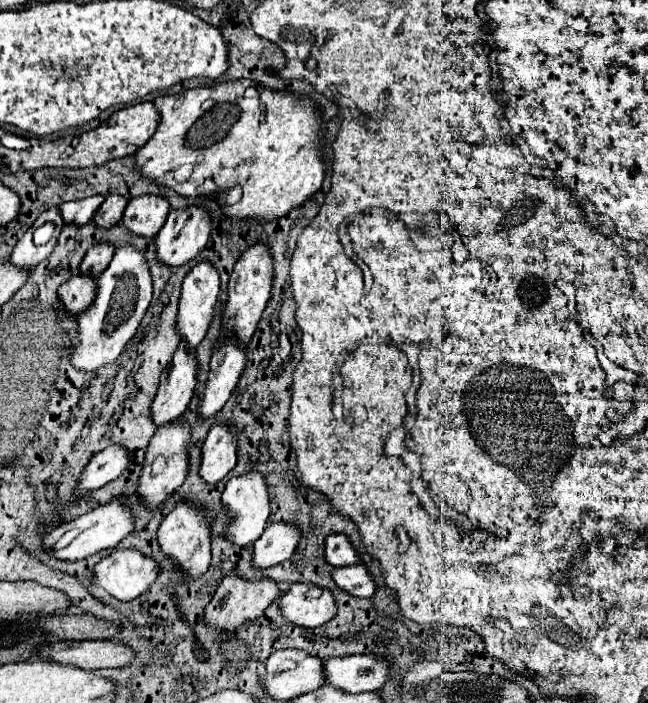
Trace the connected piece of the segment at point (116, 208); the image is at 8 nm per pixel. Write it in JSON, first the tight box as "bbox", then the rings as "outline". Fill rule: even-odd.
{"bbox":[92,194,128,228],"outline":[[[114,194],[106,196],[106,200],[100,204],[96,214],[92,216],[92,222],[98,228],[112,228],[114,224],[118,224],[122,220],[126,204],[128,204],[128,200],[124,196],[114,196]]]}

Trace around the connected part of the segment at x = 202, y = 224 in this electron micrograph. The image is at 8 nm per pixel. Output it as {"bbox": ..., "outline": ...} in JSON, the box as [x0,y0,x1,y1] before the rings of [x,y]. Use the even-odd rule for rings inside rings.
{"bbox":[154,206,210,268],"outline":[[[190,206],[186,210],[170,210],[166,224],[154,240],[160,264],[176,268],[196,258],[208,242],[210,226],[210,216],[202,208]]]}

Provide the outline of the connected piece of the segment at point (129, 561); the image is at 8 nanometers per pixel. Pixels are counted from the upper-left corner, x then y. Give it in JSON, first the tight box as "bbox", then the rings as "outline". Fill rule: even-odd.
{"bbox":[94,550,156,600],"outline":[[[114,550],[94,566],[94,582],[116,600],[138,598],[156,580],[156,564],[136,550]]]}

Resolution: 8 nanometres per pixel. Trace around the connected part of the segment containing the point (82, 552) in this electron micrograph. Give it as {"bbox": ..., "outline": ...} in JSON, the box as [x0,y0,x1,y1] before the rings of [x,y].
{"bbox":[42,498,134,562],"outline":[[[114,498],[108,504],[102,504],[96,510],[92,510],[76,520],[70,520],[70,522],[56,526],[50,534],[44,536],[42,550],[50,552],[58,560],[76,562],[76,560],[88,558],[100,550],[116,548],[116,544],[122,538],[126,538],[132,530],[134,530],[134,520],[130,516],[130,506],[126,504],[124,498]]]}

